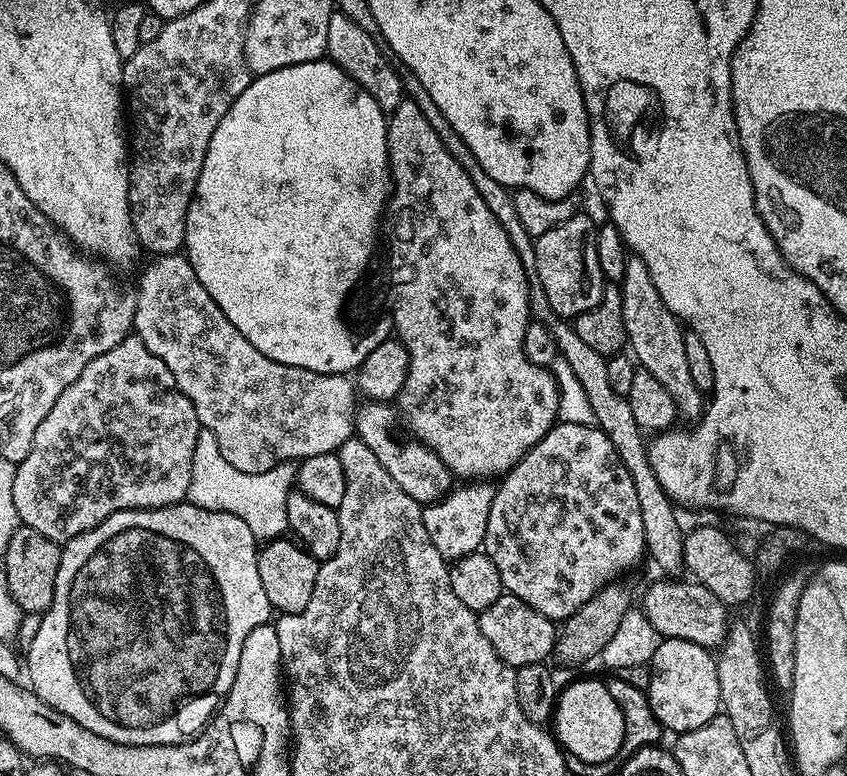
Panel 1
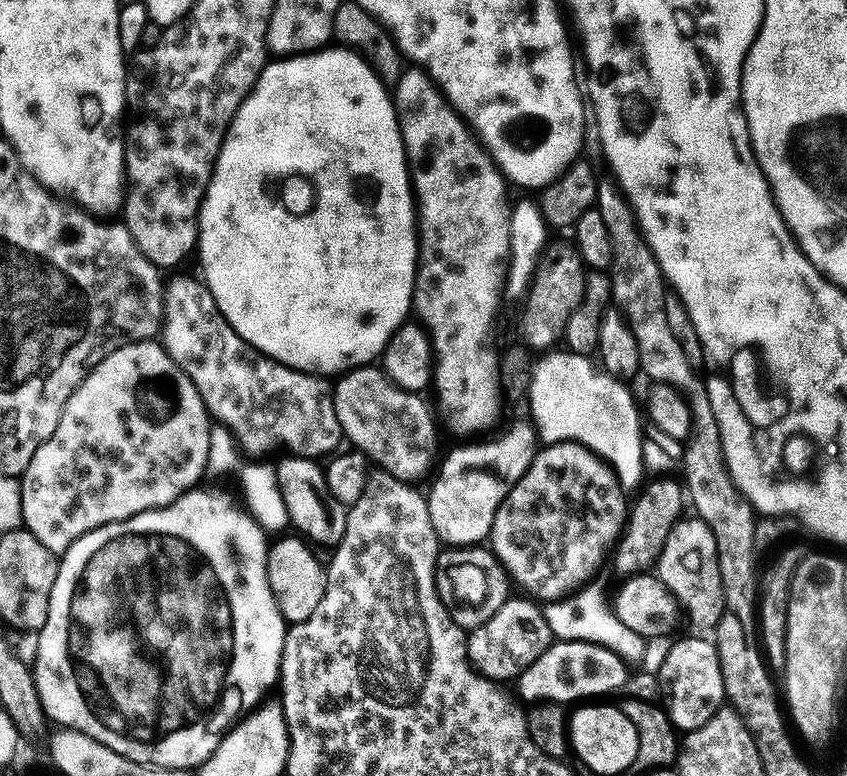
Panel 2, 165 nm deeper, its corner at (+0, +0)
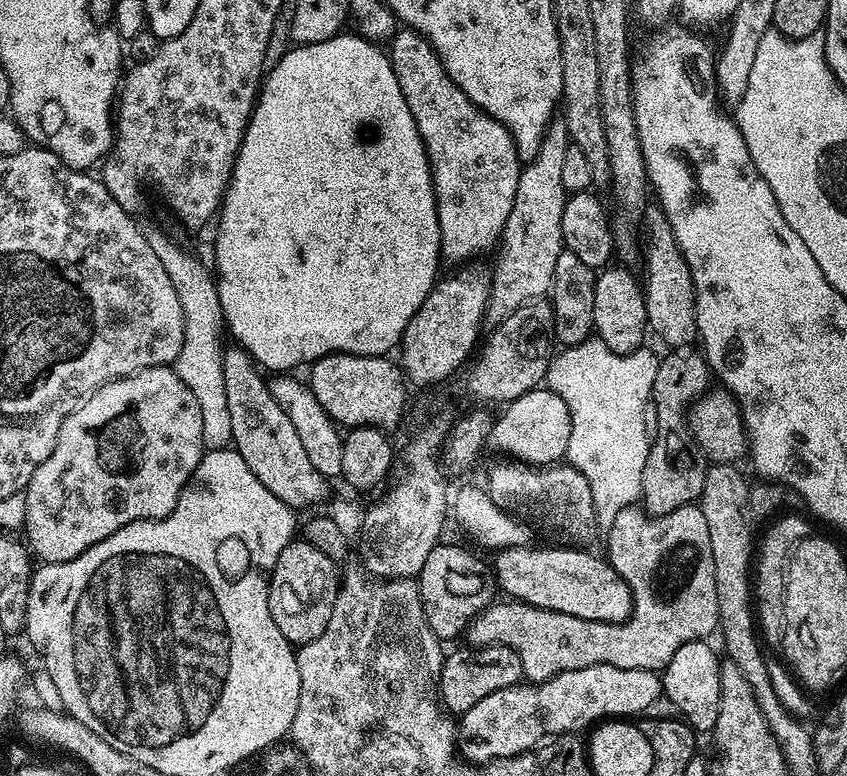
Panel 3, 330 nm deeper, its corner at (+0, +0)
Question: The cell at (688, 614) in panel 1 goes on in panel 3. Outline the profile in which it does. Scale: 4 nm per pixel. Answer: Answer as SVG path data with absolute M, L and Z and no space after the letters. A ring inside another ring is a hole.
M535 546L506 548L495 553L496 556L496 570L494 566L494 580L500 588L505 592L505 597L511 598L516 602L523 602L541 609L546 612L561 612L562 614L570 614L574 618L582 618L583 620L600 620L604 624L621 624L624 620L628 619L632 614L632 591L630 586L623 578L613 570L612 565L608 563L603 555L595 556L590 550L581 550L576 546L566 546L568 548L534 548Z

